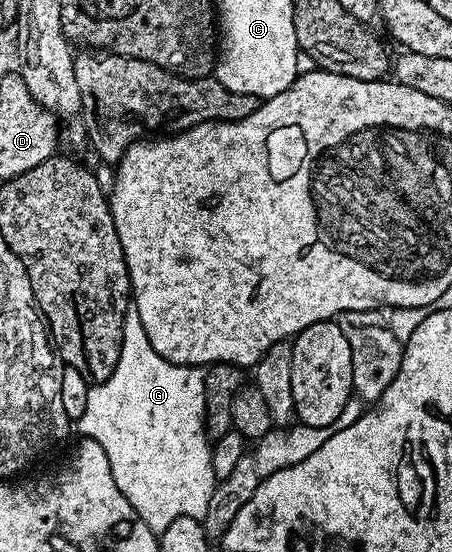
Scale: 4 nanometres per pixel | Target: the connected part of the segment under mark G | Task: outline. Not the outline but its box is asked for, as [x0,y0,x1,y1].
[74,318,217,532]

